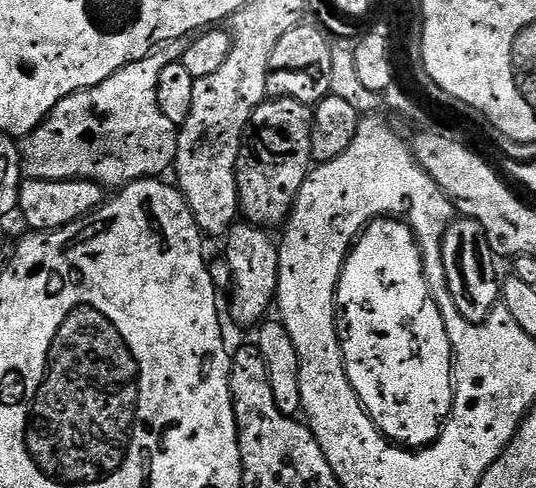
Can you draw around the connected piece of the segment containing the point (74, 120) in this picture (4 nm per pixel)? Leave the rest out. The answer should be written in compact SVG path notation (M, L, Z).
M187 36L170 40L154 48L142 60L123 66L99 86L60 100L53 113L20 141L22 173L30 180L93 180L109 190L120 189L137 180L164 177L164 172L174 167L179 128L159 110L159 74L169 64L181 61L183 54L187 54L189 42Z

